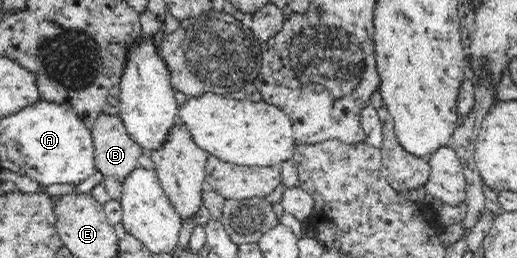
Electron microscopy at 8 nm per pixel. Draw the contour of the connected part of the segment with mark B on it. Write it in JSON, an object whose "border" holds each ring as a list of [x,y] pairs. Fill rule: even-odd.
{"border":[[[100,114],[92,128],[96,171],[106,177],[127,178],[144,153],[129,137],[120,115]]]}

